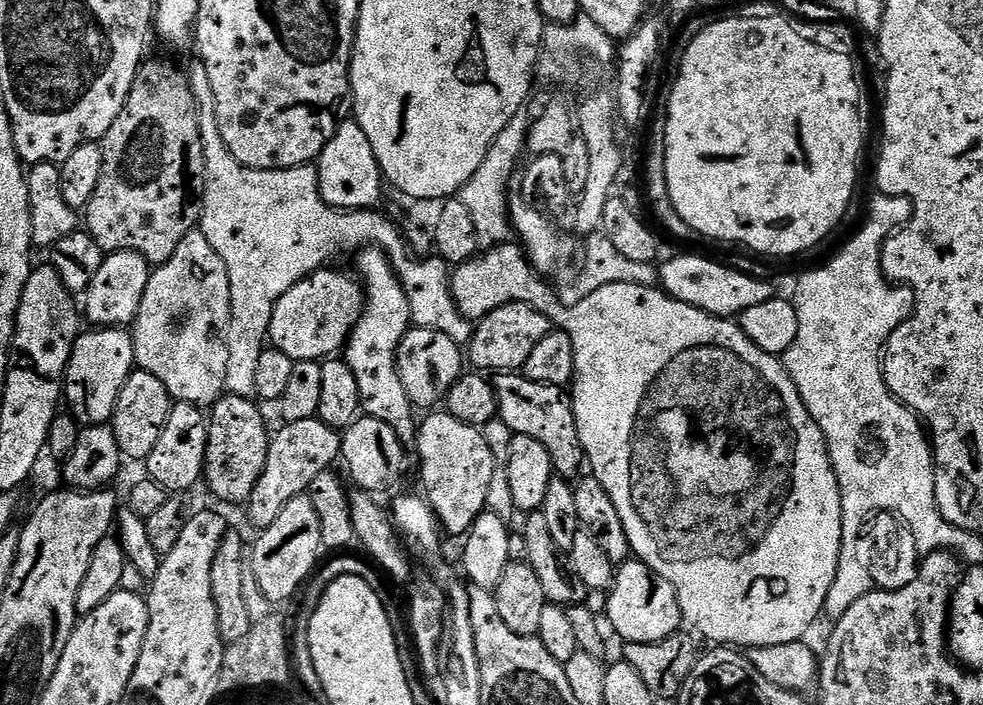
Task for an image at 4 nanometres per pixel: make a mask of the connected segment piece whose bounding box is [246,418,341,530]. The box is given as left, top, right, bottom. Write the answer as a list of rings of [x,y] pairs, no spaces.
[[[317,418],[307,420],[306,422],[281,423],[279,427],[280,429],[277,432],[275,429],[271,433],[268,442],[268,453],[266,454],[266,466],[262,470],[262,474],[250,494],[250,498],[246,501],[248,516],[252,519],[252,524],[256,527],[256,530],[263,530],[271,526],[274,518],[278,518],[278,514],[282,514],[286,502],[290,502],[296,496],[305,495],[310,486],[310,482],[314,482],[314,478],[318,478],[318,474],[329,471],[333,467],[332,463],[335,460],[337,463],[341,459],[341,433],[337,429],[331,428],[326,422],[322,422]]]

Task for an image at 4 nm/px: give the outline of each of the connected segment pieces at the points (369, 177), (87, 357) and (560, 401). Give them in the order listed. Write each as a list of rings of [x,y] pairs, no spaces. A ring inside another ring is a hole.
[[[355,119],[341,121],[334,138],[327,143],[316,160],[320,196],[332,208],[343,211],[375,209],[382,200],[384,179],[370,140]]]
[[[96,326],[91,330],[81,331],[72,343],[68,367],[64,370],[62,396],[66,401],[66,408],[68,404],[67,411],[84,426],[108,424],[114,414],[114,406],[118,406],[118,394],[122,394],[122,386],[126,386],[136,367],[134,342],[127,327]]]
[[[523,374],[497,375],[494,385],[499,420],[506,422],[506,426],[510,426],[513,434],[529,436],[542,442],[542,446],[546,446],[546,454],[550,454],[552,467],[557,477],[579,477],[586,461],[582,442],[578,438],[578,422],[574,422],[571,395],[564,388],[534,382]]]

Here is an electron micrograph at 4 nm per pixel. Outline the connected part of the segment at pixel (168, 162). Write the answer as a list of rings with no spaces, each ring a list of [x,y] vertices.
[[[145,59],[140,65],[138,74],[134,78],[134,86],[126,98],[126,106],[122,106],[122,114],[114,118],[114,126],[104,135],[102,141],[102,178],[98,178],[98,186],[94,189],[94,198],[90,198],[87,208],[82,212],[82,224],[89,236],[98,242],[100,249],[105,254],[110,252],[137,252],[146,258],[149,265],[159,266],[165,264],[178,250],[178,242],[186,238],[186,234],[197,231],[200,215],[204,209],[204,147],[202,146],[202,134],[200,133],[200,111],[196,109],[194,94],[188,84],[188,77],[180,72],[168,60]]]

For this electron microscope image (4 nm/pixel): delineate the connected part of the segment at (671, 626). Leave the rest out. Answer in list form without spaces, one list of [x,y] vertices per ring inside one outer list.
[[[632,558],[619,565],[615,569],[616,581],[607,593],[608,607],[606,619],[612,623],[612,628],[621,636],[621,641],[629,644],[645,644],[646,642],[658,642],[667,636],[677,635],[679,624],[682,624],[680,615],[680,603],[676,597],[674,586],[664,576],[659,576],[653,568],[648,568],[639,559]]]

